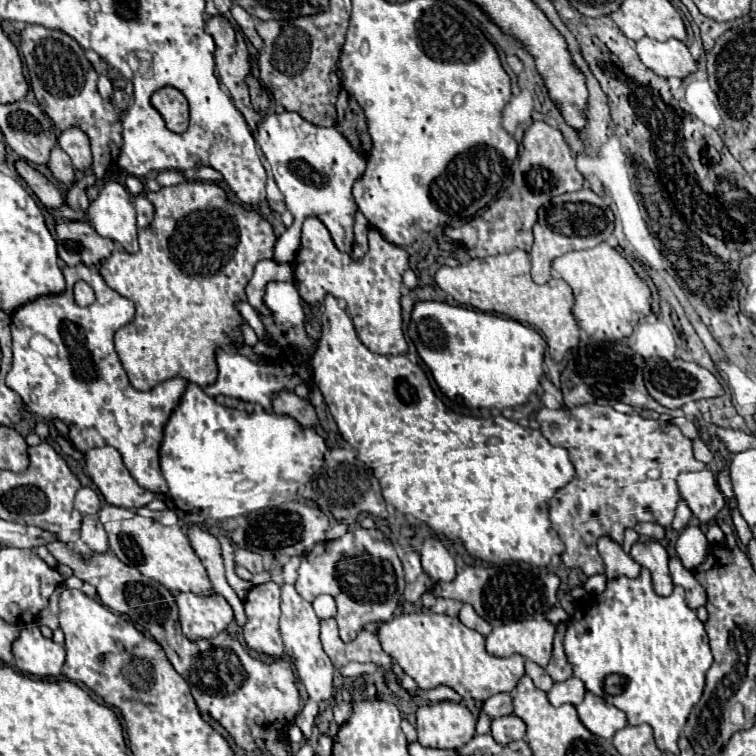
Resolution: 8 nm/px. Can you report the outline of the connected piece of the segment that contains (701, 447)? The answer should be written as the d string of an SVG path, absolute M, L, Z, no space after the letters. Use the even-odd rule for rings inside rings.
M696 438L696 440L692 440L692 446L694 446L694 456L696 456L696 460L700 460L700 462L710 462L712 460L712 452L708 450L708 446L700 440L700 438Z

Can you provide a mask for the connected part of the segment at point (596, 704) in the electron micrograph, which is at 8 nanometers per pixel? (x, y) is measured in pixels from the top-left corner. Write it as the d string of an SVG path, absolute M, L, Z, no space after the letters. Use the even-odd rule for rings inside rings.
M586 692L584 700L576 706L580 722L600 738L612 738L616 730L626 726L626 716L616 706L600 700L600 696L592 696Z

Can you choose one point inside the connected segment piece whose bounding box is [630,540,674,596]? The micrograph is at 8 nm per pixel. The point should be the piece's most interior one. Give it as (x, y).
(650, 555)

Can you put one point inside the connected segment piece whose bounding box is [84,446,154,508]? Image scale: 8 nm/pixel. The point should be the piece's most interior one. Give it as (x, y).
(103, 465)

